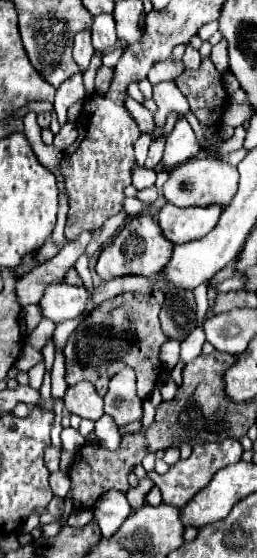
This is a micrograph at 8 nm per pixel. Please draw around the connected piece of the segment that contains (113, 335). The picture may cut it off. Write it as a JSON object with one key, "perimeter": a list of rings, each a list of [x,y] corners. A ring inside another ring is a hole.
{"perimeter":[[[124,293],[96,305],[92,313],[86,319],[82,319],[82,323],[66,343],[64,357],[66,357],[68,385],[76,385],[78,381],[90,381],[96,387],[96,391],[104,395],[108,389],[108,381],[122,367],[128,365],[128,367],[134,367],[138,377],[138,397],[146,399],[154,389],[154,383],[162,369],[160,347],[168,341],[168,337],[164,337],[160,329],[158,313],[160,313],[160,303],[154,299],[154,295],[142,295],[142,293]],[[118,303],[128,303],[132,307],[132,319],[126,329],[118,329],[110,321],[110,311]]]}

